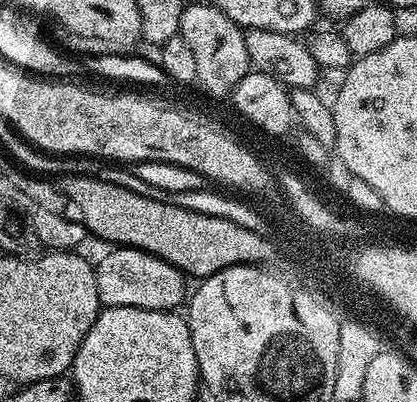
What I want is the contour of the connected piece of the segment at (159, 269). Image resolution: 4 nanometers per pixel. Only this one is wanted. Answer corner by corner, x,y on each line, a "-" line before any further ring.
114,247
109,251
111,253
102,262
97,262
94,271
98,299
103,306
174,311
179,308
181,301
183,304
188,288
179,269
139,249

